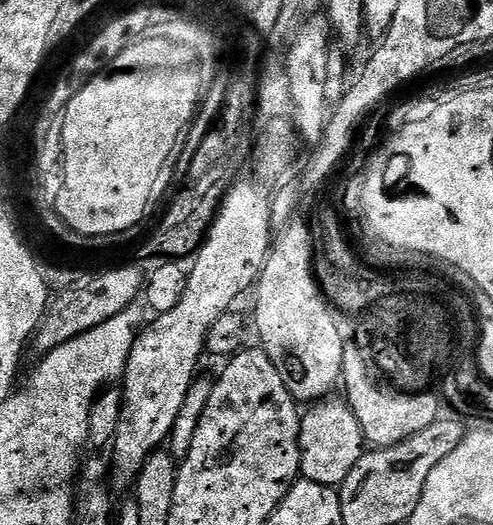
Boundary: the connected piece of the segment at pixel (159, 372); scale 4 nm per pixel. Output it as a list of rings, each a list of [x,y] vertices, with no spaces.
[[[233,183],[203,246],[191,261],[182,302],[174,310],[159,313],[156,321],[153,324],[151,321],[136,337],[130,350],[122,377],[124,406],[116,437],[110,445],[110,480],[117,489],[127,484],[129,487],[146,458],[163,445],[160,444],[163,440],[165,443],[171,437],[174,418],[178,418],[178,410],[182,410],[182,402],[186,402],[186,394],[198,375],[196,367],[200,364],[200,355],[205,355],[214,322],[235,305],[232,303],[248,287],[249,291],[259,281],[273,243],[269,197],[264,197],[256,184]]]

